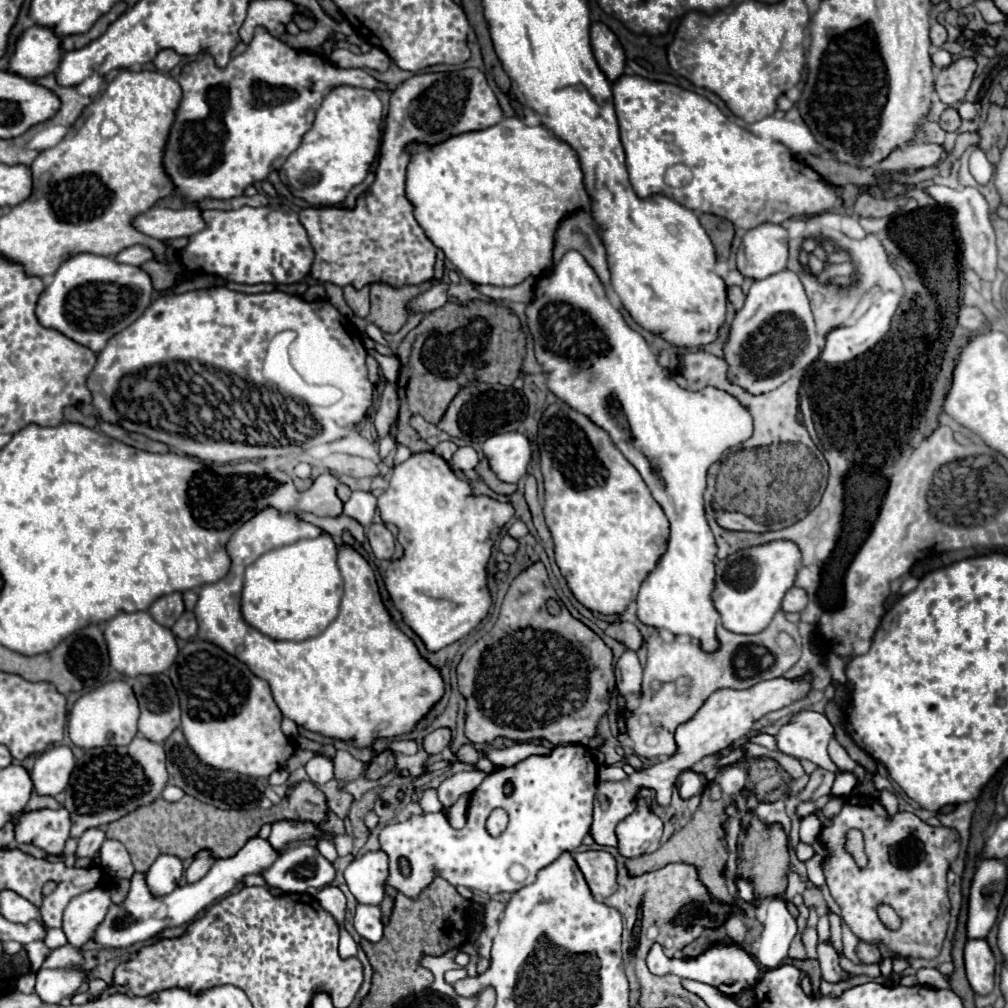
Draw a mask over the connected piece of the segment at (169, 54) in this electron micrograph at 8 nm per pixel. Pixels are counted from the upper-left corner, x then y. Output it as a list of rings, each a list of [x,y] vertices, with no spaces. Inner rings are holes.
[[[162,50],[156,58],[154,58],[154,66],[160,72],[170,72],[174,66],[180,64],[180,56],[174,50]]]

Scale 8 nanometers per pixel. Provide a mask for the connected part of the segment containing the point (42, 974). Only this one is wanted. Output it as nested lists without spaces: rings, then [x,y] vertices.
[[[42,968],[36,974],[36,994],[48,1004],[60,1004],[62,998],[72,996],[88,978],[80,968]]]

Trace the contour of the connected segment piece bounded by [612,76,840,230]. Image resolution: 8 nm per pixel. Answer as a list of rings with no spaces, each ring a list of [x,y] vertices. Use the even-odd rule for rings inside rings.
[[[622,76],[620,80],[614,82],[612,92],[614,92],[614,106],[620,124],[620,138],[626,150],[626,166],[628,166],[630,182],[634,192],[640,198],[662,194],[690,210],[708,212],[726,218],[734,226],[744,230],[752,230],[766,222],[782,224],[784,220],[794,216],[822,214],[832,210],[838,202],[840,196],[838,190],[826,184],[822,176],[814,172],[810,166],[794,160],[794,154],[788,146],[772,138],[756,136],[750,130],[730,122],[718,110],[718,106],[708,102],[704,96],[698,96],[696,92],[684,90],[674,84],[644,80],[640,76]],[[674,164],[686,164],[692,170],[694,174],[692,184],[686,184],[682,188],[672,188],[664,182],[666,170]]]

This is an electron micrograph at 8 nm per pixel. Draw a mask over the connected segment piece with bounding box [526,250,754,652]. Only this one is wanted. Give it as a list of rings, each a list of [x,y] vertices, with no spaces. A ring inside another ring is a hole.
[[[576,250],[566,252],[548,276],[538,278],[526,316],[534,338],[536,360],[548,374],[546,384],[550,392],[608,432],[616,448],[640,472],[670,522],[668,550],[654,572],[644,580],[636,598],[638,620],[652,628],[664,628],[674,636],[690,636],[704,652],[716,652],[716,648],[720,648],[720,640],[716,640],[720,614],[712,604],[712,590],[716,586],[716,542],[704,516],[702,494],[708,468],[718,462],[728,448],[736,448],[752,436],[754,424],[750,412],[720,388],[704,388],[700,392],[682,390],[670,370],[656,362],[656,352],[648,342],[626,326],[622,314],[606,298],[602,282]]]

